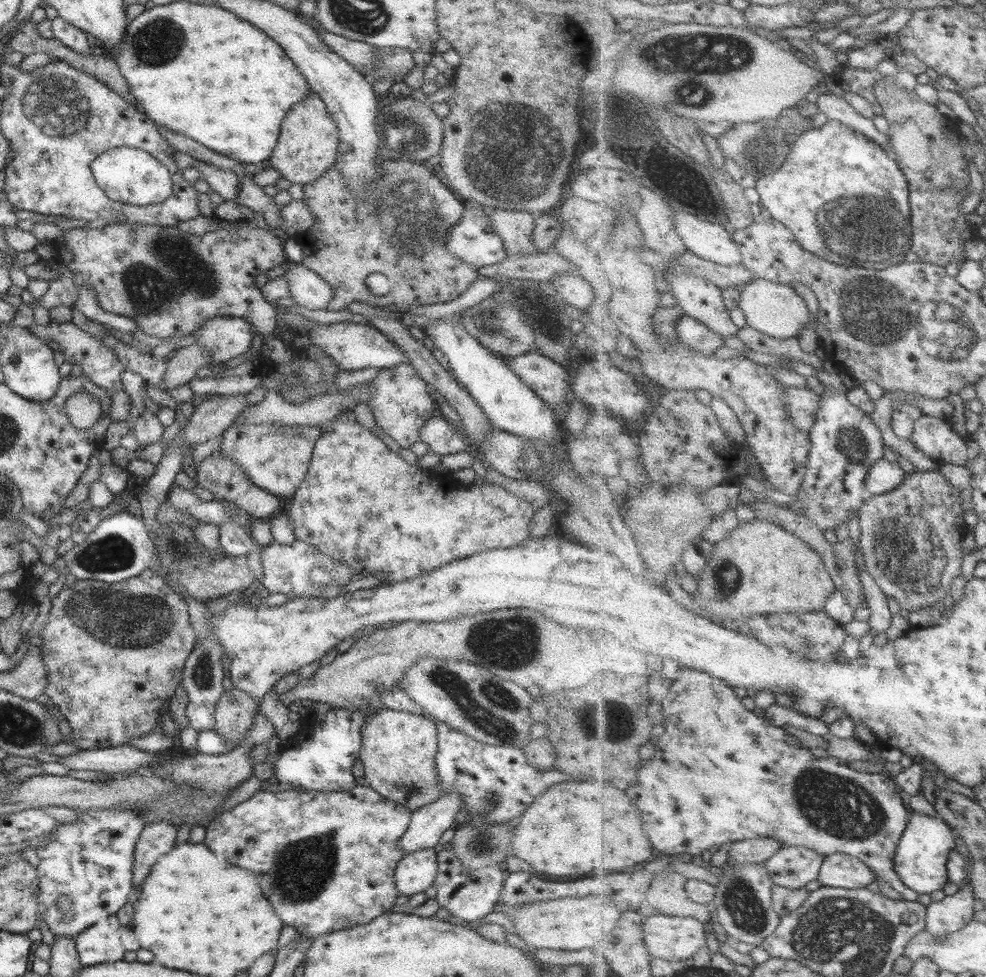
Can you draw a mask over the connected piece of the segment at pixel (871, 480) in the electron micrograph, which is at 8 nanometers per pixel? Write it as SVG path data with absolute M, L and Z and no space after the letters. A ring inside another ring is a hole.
M894 455L875 462L867 478L867 490L874 495L896 490L906 478L906 470L900 466Z

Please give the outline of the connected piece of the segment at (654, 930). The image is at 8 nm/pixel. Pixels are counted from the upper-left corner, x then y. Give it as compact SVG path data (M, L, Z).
M664 914L644 918L647 947L656 958L692 960L706 945L704 922L698 918Z

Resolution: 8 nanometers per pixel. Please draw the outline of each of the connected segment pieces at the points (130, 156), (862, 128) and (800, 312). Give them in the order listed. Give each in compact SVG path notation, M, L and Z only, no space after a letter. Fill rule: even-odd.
M130 147L108 149L91 164L97 185L104 194L116 202L134 206L148 206L164 202L173 191L170 172L148 152Z
M819 93L818 103L821 112L829 119L841 120L844 124L855 128L862 134L868 135L884 148L886 148L886 146L892 148L889 136L876 126L875 120L860 114L860 112L848 102L848 99L844 96L838 97L833 93Z
M756 278L743 289L740 308L744 310L750 326L774 336L774 338L798 337L810 321L810 308L806 300L792 285L773 281L770 278Z

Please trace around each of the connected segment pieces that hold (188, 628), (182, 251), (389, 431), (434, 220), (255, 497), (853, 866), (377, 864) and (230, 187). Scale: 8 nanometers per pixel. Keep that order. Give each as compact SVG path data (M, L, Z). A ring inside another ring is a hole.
M154 567L144 570L137 577L128 578L118 583L108 584L94 579L77 580L72 585L64 586L56 596L51 598L50 617L40 631L40 640L42 640L41 662L43 662L45 672L47 672L43 693L52 700L55 714L70 724L72 738L67 738L68 742L80 749L105 749L126 745L130 739L156 730L158 712L164 706L164 702L172 698L173 692L182 682L186 659L190 657L195 648L198 633L191 625L190 617L189 604L182 599L181 595L175 593L171 586L167 585L165 579Z
M244 220L230 222L225 228L188 238L178 227L96 223L84 228L64 229L61 239L57 247L69 250L72 261L67 263L58 257L56 261L61 263L62 270L68 268L72 272L75 286L83 284L93 288L102 310L131 318L148 336L163 339L186 336L206 319L228 316L243 317L265 338L272 337L276 326L276 308L263 297L256 285L256 276L285 262L284 245L274 230L265 230L254 222Z
M400 364L400 366L382 369L376 378L366 384L366 386L370 388L370 401L366 404L368 404L372 410L377 425L380 426L392 440L396 441L402 449L410 449L415 442L420 441L420 428L424 426L424 423L428 419L441 416L436 406L436 400L430 394L430 389L410 364Z
M411 158L378 159L375 163L381 171L370 184L368 196L361 201L348 194L347 180L334 165L316 182L303 185L301 201L309 206L315 221L311 227L292 237L303 250L303 265L319 274L331 286L333 297L325 309L344 310L355 302L365 302L402 315L412 306L450 302L458 298L480 278L476 265L460 260L446 248L447 232L464 216L466 203L458 201L444 185L446 181L438 170L426 163ZM374 272L380 272L388 278L391 286L388 294L373 295L368 289L366 278Z
M220 450L214 452L210 457L206 457L196 469L200 487L209 490L216 501L226 500L246 506L249 516L253 519L268 522L274 518L274 512L279 509L280 505L277 496L252 484L243 473L243 470L229 460L229 458L225 458L220 453Z
M832 854L825 858L819 881L825 886L848 889L867 888L876 882L876 872L852 854Z
M358 784L344 792L318 792L317 790L307 789L282 790L278 792L260 790L246 802L241 802L238 806L223 812L220 816L211 820L206 826L207 831L203 842L218 858L224 858L228 862L236 862L240 868L252 870L260 878L260 886L264 890L264 896L272 902L276 914L286 924L286 928L294 928L301 936L315 940L315 938L326 936L337 930L352 929L356 926L366 925L372 920L379 918L380 915L390 912L390 909L396 905L396 898L400 897L401 894L394 886L394 872L405 856L402 849L396 846L396 843L400 841L400 838L408 830L412 813L408 807L380 796L373 788Z
M194 161L194 168L200 174L202 174L202 179L208 182L211 190L218 192L222 196L223 200L233 200L238 202L239 200L239 178L232 170L220 170L216 166L210 166L204 161Z

